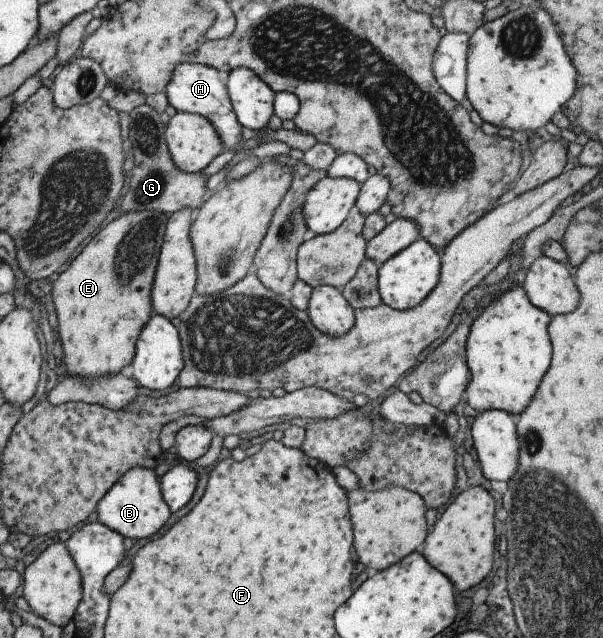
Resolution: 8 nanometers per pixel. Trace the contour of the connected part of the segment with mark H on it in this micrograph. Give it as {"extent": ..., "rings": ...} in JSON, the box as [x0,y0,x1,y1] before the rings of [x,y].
{"extent":[164,62,240,151],"rings":[[[181,62],[175,65],[167,85],[164,87],[167,103],[176,112],[189,112],[202,115],[214,125],[224,151],[232,149],[240,140],[240,124],[236,120],[229,96],[224,84],[224,76],[211,66],[195,62]]]}

